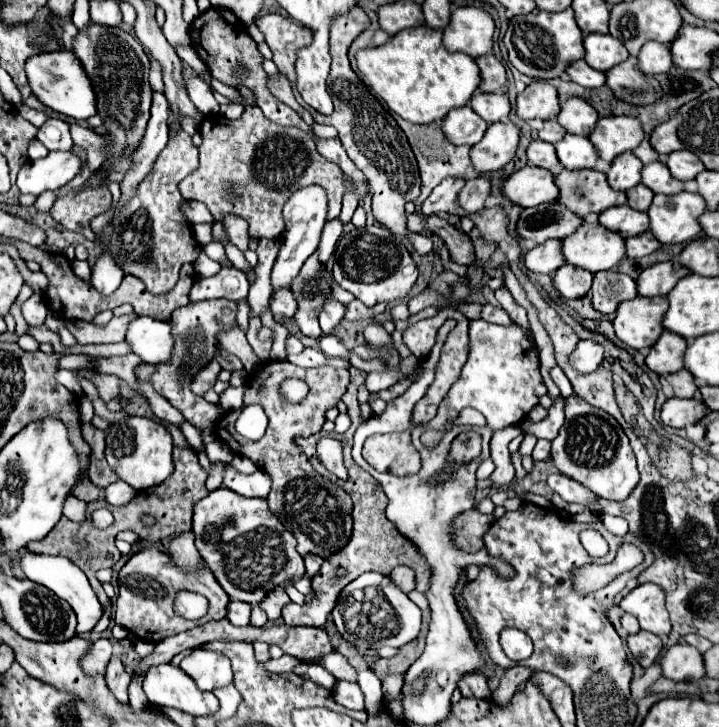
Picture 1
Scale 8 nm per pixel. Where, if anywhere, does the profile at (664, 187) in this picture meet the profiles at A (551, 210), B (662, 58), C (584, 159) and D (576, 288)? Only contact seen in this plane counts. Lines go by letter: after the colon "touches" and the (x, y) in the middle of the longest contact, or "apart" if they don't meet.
A: apart
B: apart
C: apart
D: apart

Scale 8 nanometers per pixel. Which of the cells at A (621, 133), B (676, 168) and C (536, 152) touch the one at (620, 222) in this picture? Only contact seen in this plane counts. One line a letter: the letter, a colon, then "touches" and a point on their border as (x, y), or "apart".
A: apart
B: apart
C: apart

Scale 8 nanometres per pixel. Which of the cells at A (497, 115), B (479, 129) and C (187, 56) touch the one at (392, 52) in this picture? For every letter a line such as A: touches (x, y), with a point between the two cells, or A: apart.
A: touches (471, 96)
B: touches (451, 109)
C: apart

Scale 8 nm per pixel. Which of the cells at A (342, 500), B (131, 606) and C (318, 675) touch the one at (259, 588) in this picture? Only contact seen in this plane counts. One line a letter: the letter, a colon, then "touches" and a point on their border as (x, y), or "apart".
A: touches (284, 527)
B: touches (217, 581)
C: apart

